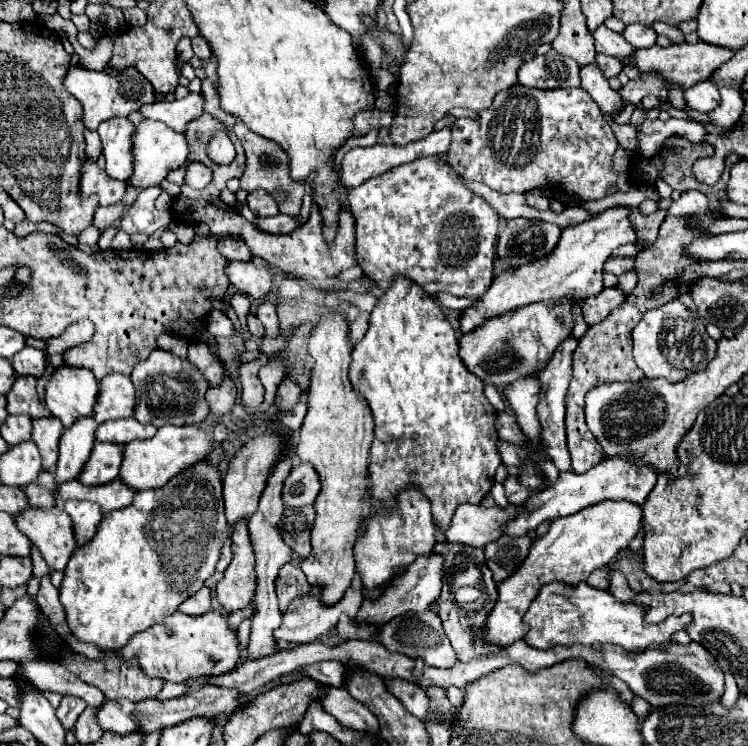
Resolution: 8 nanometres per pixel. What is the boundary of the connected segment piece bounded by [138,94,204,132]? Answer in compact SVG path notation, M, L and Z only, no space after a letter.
M188 94L182 100L142 104L142 108L138 112L144 118L164 122L174 132L184 132L186 124L204 112L202 106L204 106L204 100L200 94Z

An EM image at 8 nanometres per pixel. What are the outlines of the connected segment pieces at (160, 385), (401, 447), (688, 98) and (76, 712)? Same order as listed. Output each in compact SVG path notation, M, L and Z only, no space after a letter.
M156 348L146 362L134 368L130 378L136 388L134 418L138 422L154 424L156 428L162 428L164 424L190 426L206 420L208 412L206 412L204 394L208 386L206 386L206 380L202 380L202 374L196 368L192 368L188 360L180 360L174 354Z
M394 276L392 288L386 290L380 298L378 304L374 306L372 314L370 314L370 326L366 330L366 336L354 346L352 352L352 366L350 366L350 380L354 384L354 388L366 398L372 416L374 416L374 442L372 442L372 450L370 450L370 484L372 484L372 492L370 492L370 500L374 508L380 508L380 504L384 504L386 508L394 506L394 496L398 492L398 488L408 486L408 484L416 484L420 486L420 490L424 492L424 496L430 500L432 514L438 522L438 526L442 528L442 532L448 528L450 524L450 516L454 514L454 508L458 508L460 504L477 504L482 502L484 496L490 494L492 486L494 486L494 474L496 468L502 464L500 454L496 450L496 442L498 442L498 434L494 430L494 420L496 420L496 410L490 406L490 402L486 400L484 392L482 392L482 380L478 380L474 374L466 372L466 366L462 364L460 356L458 356L458 338L454 328L450 326L450 322L446 320L440 304L426 294L418 284L414 284L412 280L408 280L406 276Z
M710 80L698 82L698 84L684 90L684 102L686 102L686 108L690 108L690 110L710 112L716 108L718 100L720 100L718 88Z
M64 696L64 698L62 698L62 704L60 704L58 710L56 710L56 716L66 724L66 730L72 730L76 718L80 716L80 712L82 712L84 708L86 708L86 702L84 702L84 700L74 698L74 696Z

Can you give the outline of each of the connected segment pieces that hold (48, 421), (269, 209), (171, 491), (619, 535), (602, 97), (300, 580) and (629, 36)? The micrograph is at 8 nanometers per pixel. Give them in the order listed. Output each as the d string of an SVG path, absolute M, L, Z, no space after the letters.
M38 418L32 422L32 442L38 446L44 470L54 470L58 460L58 438L62 434L62 424L58 418Z
M260 188L248 194L248 208L260 218L278 214L278 202L266 190L260 190Z
M200 460L196 464L192 464L190 468L186 468L184 472L180 472L178 476L170 478L162 488L156 490L146 490L146 492L138 492L134 496L134 502L128 508L122 510L114 510L102 516L94 540L86 542L84 546L76 548L66 570L64 570L64 580L62 580L62 588L60 588L60 602L66 608L66 618L68 618L68 626L70 630L82 640L82 642L90 642L96 644L102 650L120 650L130 636L150 628L152 624L156 624L158 620L164 620L166 616L170 616L170 612L174 612L178 608L178 604L182 600L186 600L188 596L192 596L194 592L198 592L204 586L204 580L210 578L214 574L216 562L220 558L220 548L224 544L224 540L228 538L228 524L226 524L226 516L224 516L224 500L222 500L222 472L218 466L210 464L208 460Z
M602 500L566 518L550 522L548 532L532 542L532 550L524 564L498 586L498 602L486 624L486 640L510 646L526 634L522 616L530 606L530 600L538 594L538 588L548 582L578 584L584 582L592 570L610 564L616 554L630 544L630 540L642 528L642 506L628 500Z
M590 64L586 68L580 68L582 88L592 96L592 100L600 106L604 114L610 116L610 120L616 120L622 110L622 96L618 90L612 90L604 74L596 64Z
M286 564L280 568L276 578L276 596L278 596L282 612L288 608L290 600L294 600L296 596L304 596L308 590L310 586L306 584L304 572L298 566Z
M628 24L622 36L636 48L652 48L656 46L656 38L658 38L654 28L648 28L644 24Z

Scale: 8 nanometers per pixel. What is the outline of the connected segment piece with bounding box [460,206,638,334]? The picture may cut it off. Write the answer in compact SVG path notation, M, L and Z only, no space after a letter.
M612 206L600 214L594 214L582 224L574 224L562 230L560 242L556 248L546 254L542 260L534 260L530 264L504 270L494 276L492 286L478 298L478 302L460 312L460 332L468 334L476 328L484 326L490 318L502 316L506 312L514 312L522 306L540 300L554 300L554 298L586 298L592 294L602 292L602 264L612 254L614 248L636 242L636 228L630 222L630 206Z

